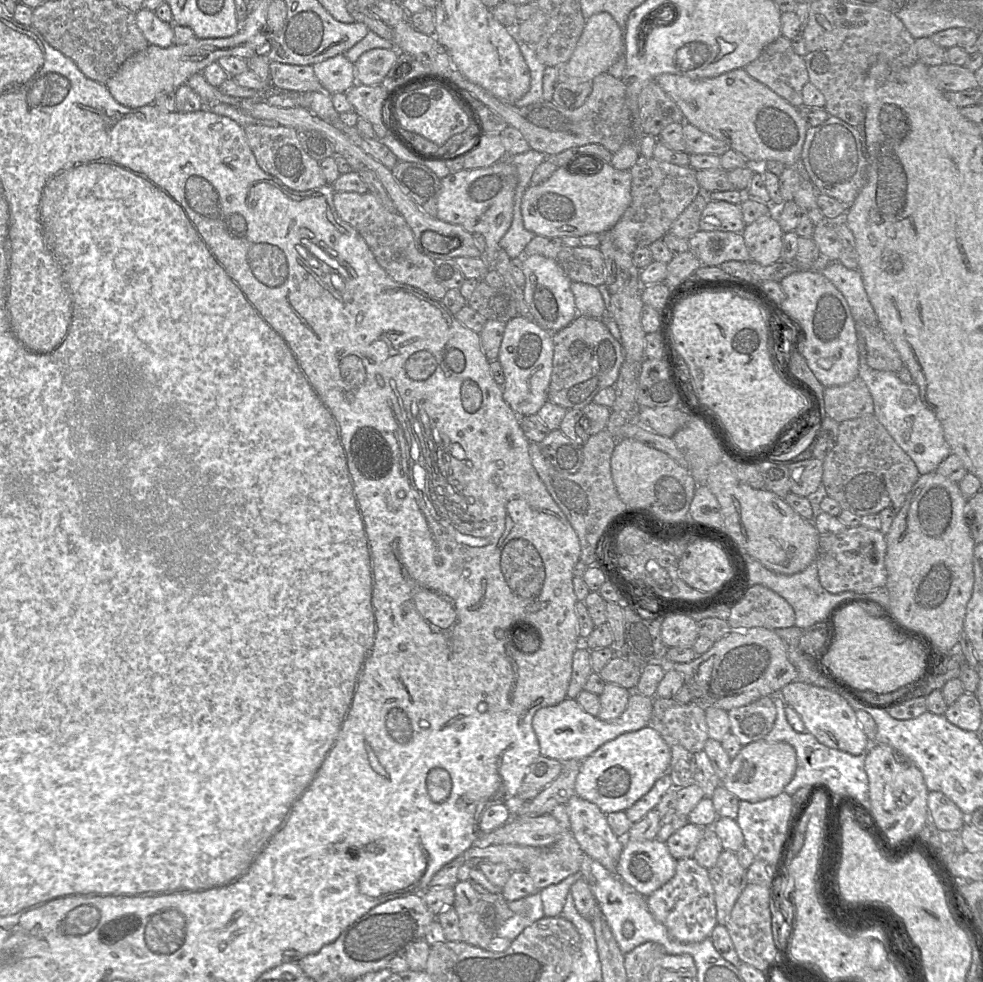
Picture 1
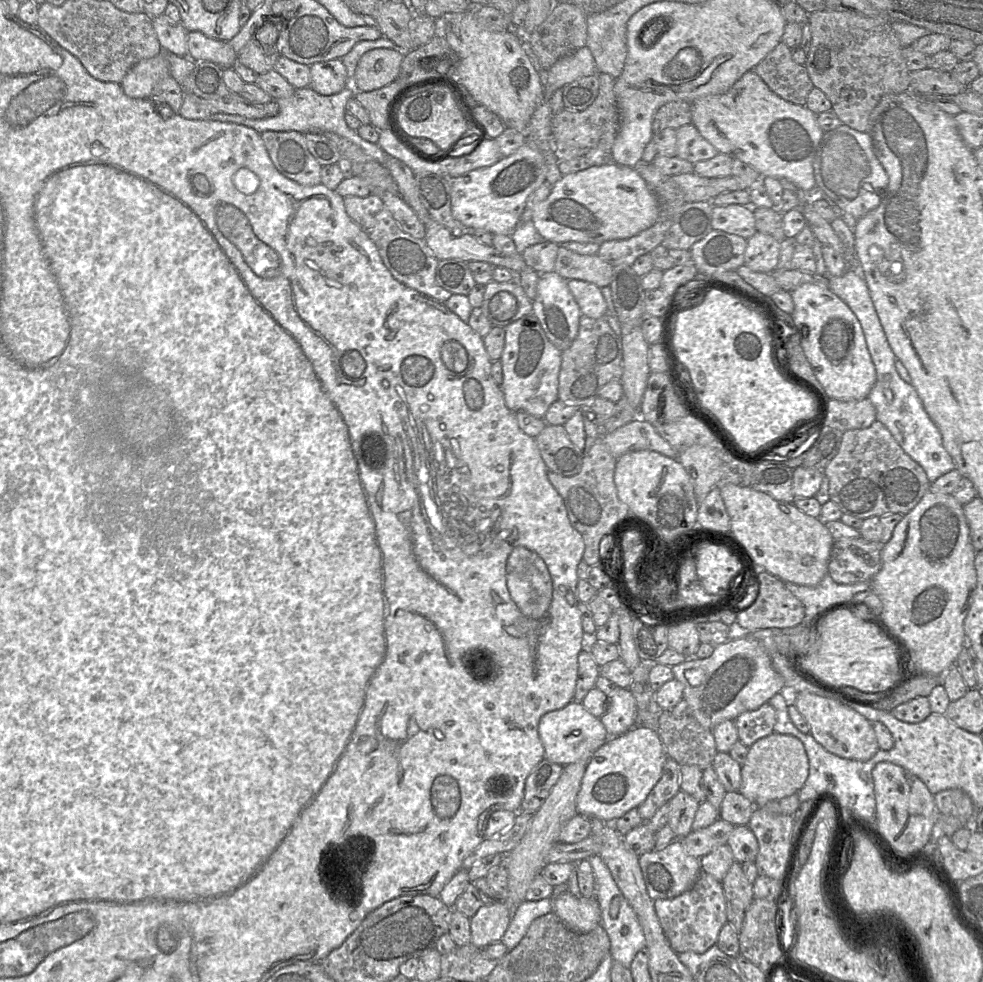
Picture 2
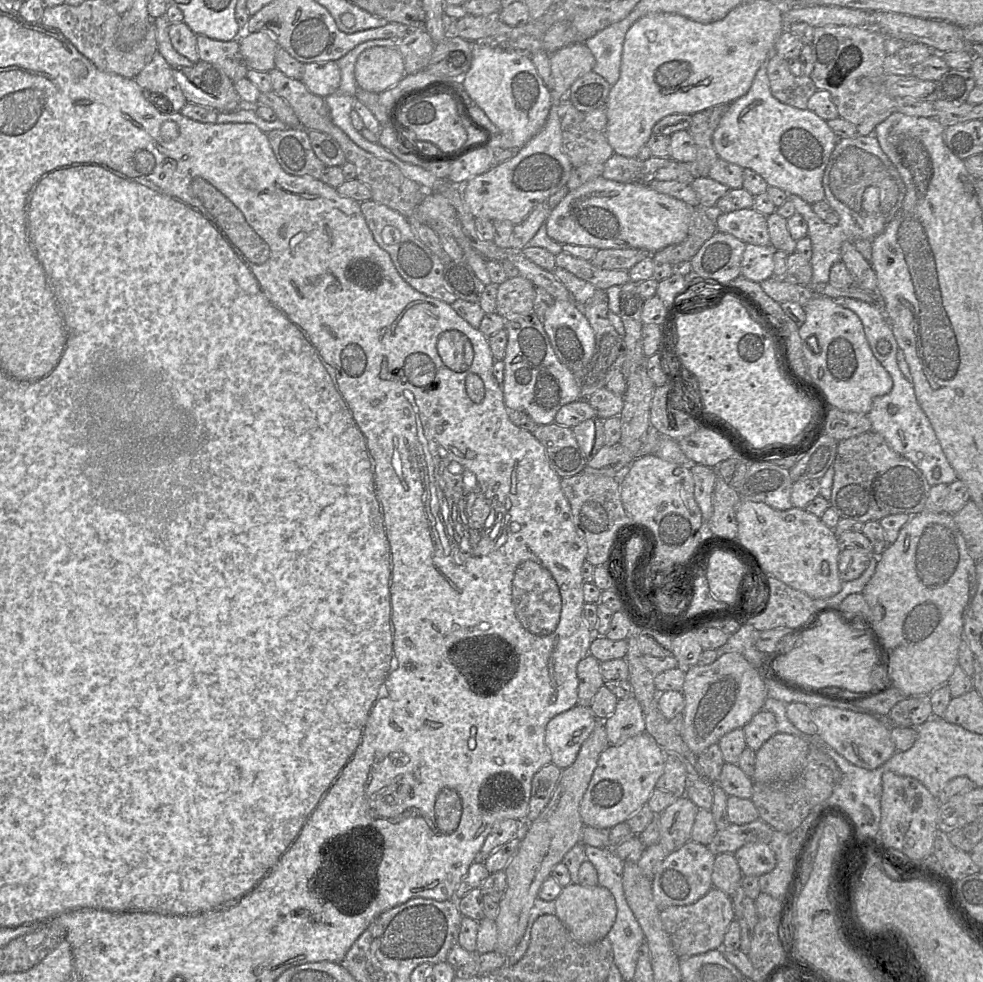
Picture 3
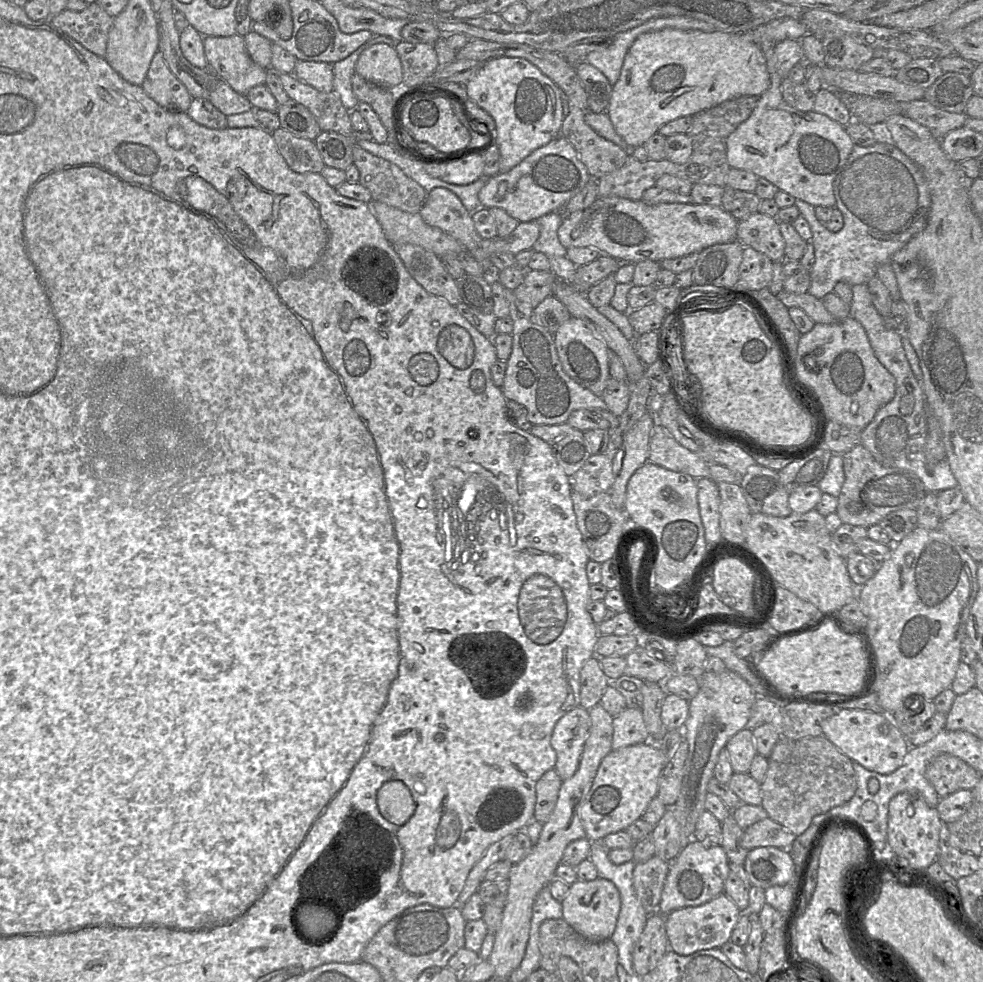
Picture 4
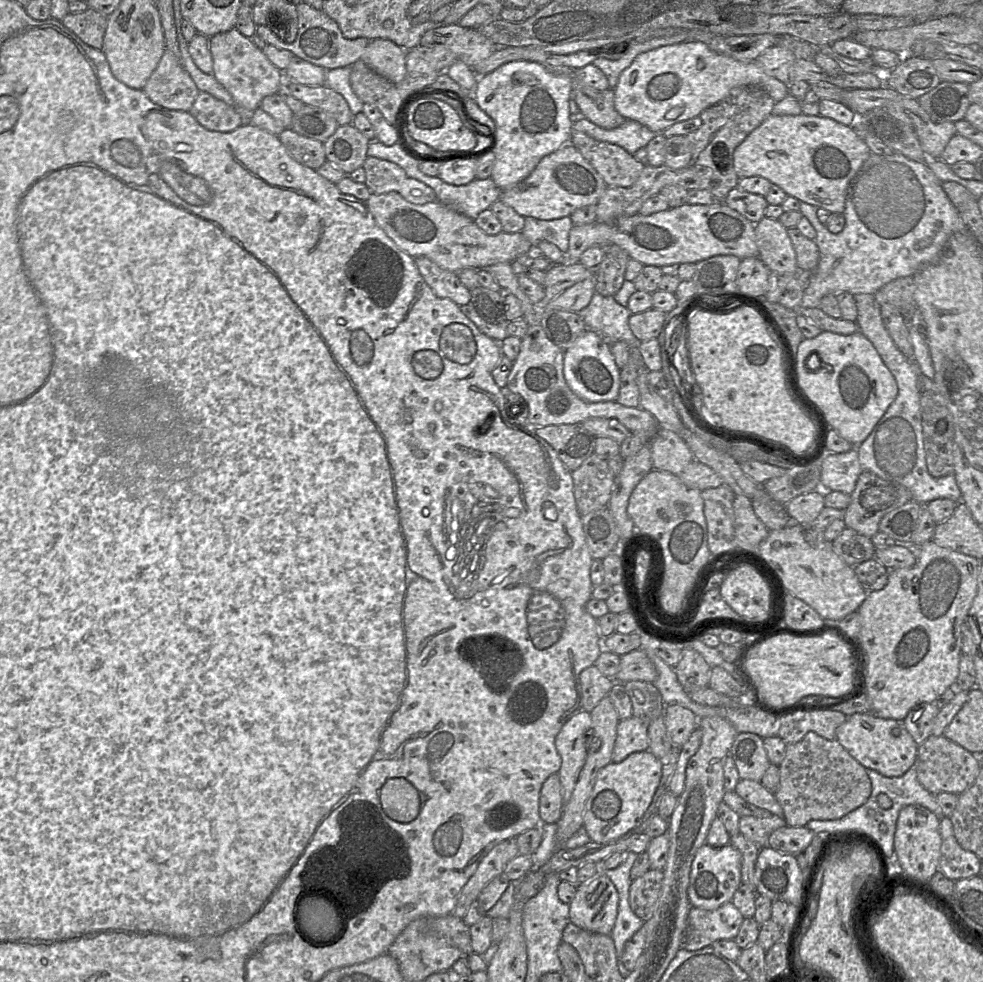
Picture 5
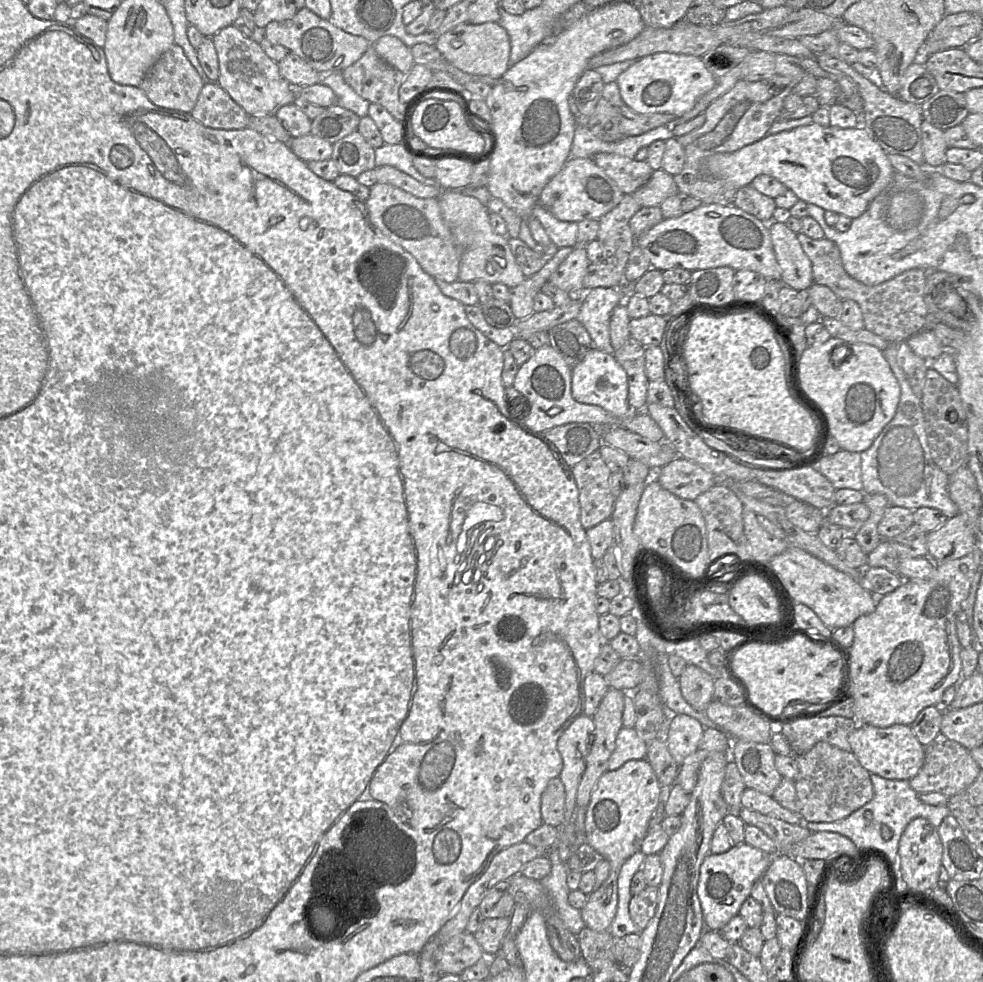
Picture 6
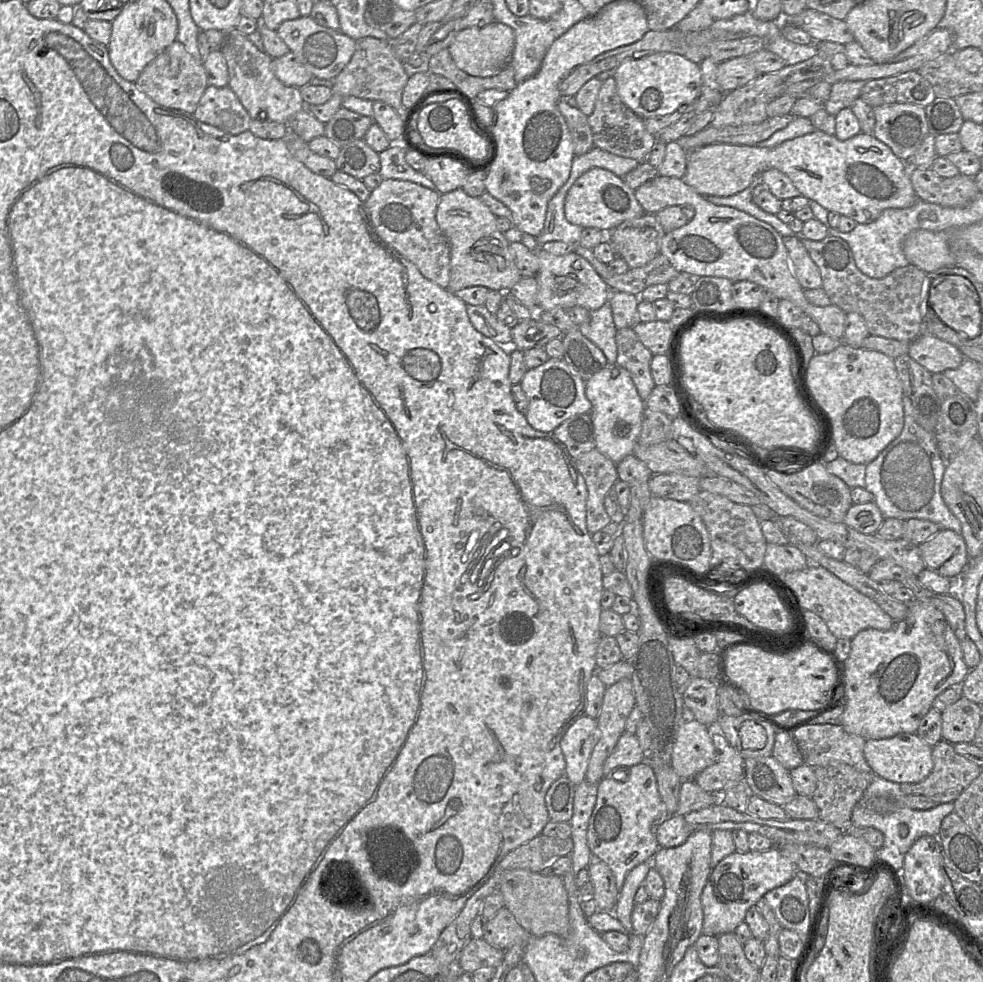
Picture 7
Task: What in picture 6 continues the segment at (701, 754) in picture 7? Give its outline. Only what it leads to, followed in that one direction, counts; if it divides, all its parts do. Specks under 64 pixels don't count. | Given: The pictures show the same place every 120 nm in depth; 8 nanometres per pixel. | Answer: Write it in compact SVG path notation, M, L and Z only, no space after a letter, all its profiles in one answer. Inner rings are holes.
M670 714L665 740L670 754L678 765L697 749L704 729L697 719L687 714Z

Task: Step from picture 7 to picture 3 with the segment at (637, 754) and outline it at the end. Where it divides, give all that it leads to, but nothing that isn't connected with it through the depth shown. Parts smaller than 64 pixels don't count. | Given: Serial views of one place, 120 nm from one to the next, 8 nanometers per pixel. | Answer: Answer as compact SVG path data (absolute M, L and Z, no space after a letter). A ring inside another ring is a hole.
M635 696L619 699L614 712L603 723L611 745L620 745L646 731L643 710Z

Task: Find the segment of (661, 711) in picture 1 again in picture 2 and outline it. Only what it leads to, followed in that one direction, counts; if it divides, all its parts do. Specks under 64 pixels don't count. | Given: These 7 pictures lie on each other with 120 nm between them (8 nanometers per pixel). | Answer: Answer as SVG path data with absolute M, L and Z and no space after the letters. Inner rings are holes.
M664 710L657 733L668 758L682 765L695 765L701 770L712 767L717 754L711 729L703 727L693 716L675 717Z

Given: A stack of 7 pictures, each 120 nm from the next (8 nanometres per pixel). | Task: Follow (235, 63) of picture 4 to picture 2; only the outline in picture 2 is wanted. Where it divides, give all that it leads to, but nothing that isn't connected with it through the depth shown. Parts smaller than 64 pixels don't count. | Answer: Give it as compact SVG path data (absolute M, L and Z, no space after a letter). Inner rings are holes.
M200 31L187 34L188 56L194 61L210 61L221 68L232 68L237 61L236 51L226 41L207 37Z

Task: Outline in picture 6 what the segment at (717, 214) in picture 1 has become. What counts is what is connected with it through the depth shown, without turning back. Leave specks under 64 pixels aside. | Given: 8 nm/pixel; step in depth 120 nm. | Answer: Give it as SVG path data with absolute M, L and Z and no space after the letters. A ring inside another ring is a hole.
M771 222L768 228L775 258L781 270L780 281L796 291L808 289L814 283L812 265L797 234L784 223Z

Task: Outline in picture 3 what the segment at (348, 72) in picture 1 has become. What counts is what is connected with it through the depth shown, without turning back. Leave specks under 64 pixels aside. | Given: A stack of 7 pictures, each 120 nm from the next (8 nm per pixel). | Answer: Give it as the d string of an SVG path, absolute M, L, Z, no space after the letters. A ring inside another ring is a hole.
M336 61L305 63L301 81L312 94L325 98L338 90L341 71Z

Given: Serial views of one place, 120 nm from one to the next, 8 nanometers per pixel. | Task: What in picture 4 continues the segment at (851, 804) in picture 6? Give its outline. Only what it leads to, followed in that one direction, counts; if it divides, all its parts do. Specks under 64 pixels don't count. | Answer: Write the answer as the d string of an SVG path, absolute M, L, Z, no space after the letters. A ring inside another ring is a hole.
M821 735L793 742L790 755L782 762L769 761L760 788L761 806L768 818L799 836L813 817L847 803L856 792L857 782L852 760Z

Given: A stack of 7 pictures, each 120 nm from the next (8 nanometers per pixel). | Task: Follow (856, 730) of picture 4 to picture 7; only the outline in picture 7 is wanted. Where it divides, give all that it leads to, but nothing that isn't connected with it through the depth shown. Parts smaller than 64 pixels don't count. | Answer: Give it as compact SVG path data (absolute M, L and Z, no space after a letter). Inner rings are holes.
M917 733L898 734L891 738L868 739L864 744L864 757L874 775L898 784L923 781L932 771L932 747Z

